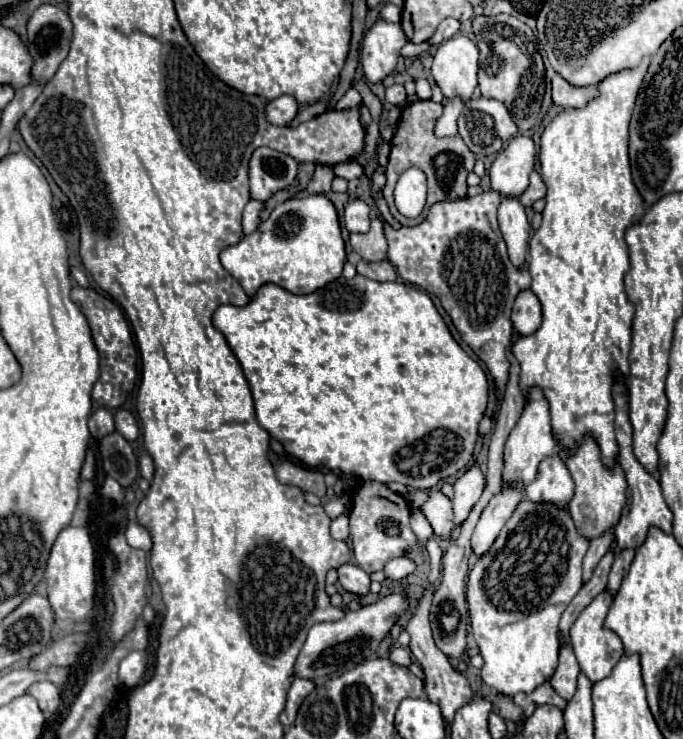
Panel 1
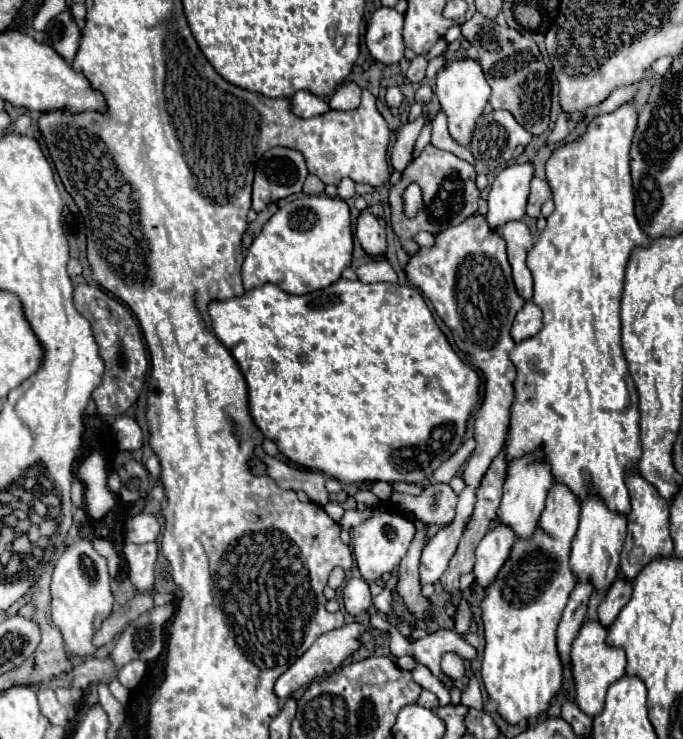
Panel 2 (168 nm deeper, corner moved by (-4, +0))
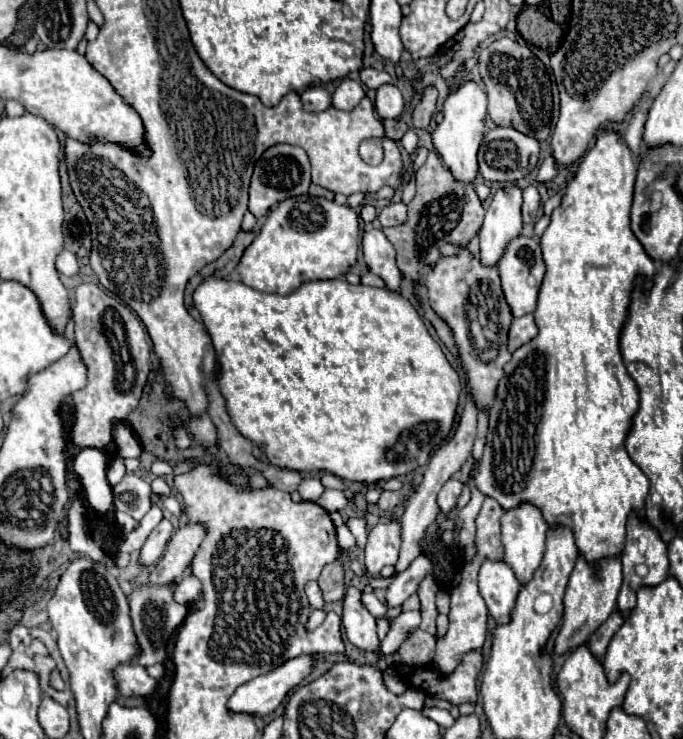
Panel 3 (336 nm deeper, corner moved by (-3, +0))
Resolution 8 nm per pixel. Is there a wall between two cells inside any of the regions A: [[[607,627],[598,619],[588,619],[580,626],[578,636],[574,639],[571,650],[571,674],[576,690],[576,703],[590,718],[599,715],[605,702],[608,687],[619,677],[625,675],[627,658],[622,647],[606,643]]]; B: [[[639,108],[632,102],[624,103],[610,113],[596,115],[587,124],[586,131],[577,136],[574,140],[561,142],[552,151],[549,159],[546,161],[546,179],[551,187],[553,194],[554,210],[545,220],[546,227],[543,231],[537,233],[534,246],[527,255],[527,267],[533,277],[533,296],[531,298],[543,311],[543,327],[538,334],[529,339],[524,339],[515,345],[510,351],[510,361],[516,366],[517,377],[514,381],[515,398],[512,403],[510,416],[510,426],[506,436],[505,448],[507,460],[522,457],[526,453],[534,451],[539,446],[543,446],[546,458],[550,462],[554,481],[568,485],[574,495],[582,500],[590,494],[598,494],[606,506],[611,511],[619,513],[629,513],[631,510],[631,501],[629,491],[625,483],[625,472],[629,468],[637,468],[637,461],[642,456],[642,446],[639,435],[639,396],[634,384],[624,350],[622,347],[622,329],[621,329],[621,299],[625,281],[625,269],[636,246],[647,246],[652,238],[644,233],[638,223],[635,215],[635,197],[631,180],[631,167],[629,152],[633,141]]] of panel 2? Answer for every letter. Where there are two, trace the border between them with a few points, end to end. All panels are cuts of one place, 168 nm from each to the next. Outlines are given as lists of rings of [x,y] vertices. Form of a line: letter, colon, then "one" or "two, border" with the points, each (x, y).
A: one
B: one

